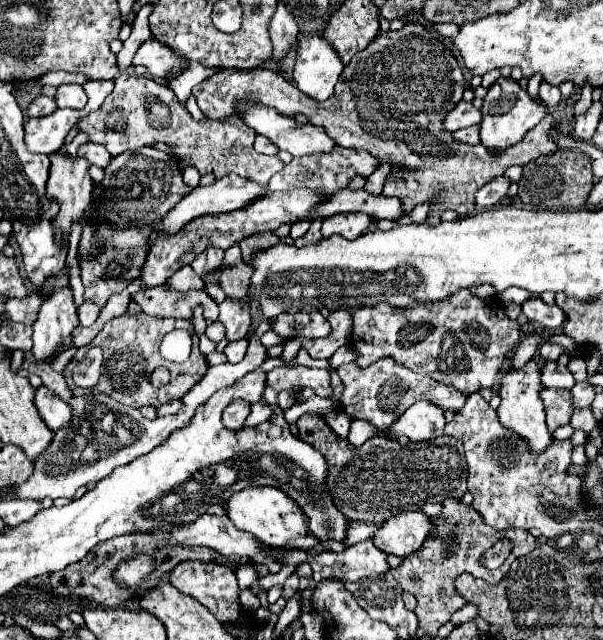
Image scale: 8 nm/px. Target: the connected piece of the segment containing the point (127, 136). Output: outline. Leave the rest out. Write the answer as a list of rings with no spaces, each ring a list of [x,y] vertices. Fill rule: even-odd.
[[[120,73],[114,79],[114,91],[106,97],[102,107],[82,117],[76,127],[78,131],[86,133],[92,143],[104,145],[110,155],[120,155],[128,149],[132,151],[144,145],[170,143],[180,167],[192,165],[200,171],[200,175],[212,173],[216,179],[226,177],[226,173],[238,173],[266,187],[268,179],[284,167],[278,157],[268,157],[254,151],[252,143],[256,133],[254,129],[246,129],[242,117],[232,115],[226,121],[198,123],[186,111],[186,107],[178,103],[170,87],[156,83],[150,77],[136,77],[130,73]]]

